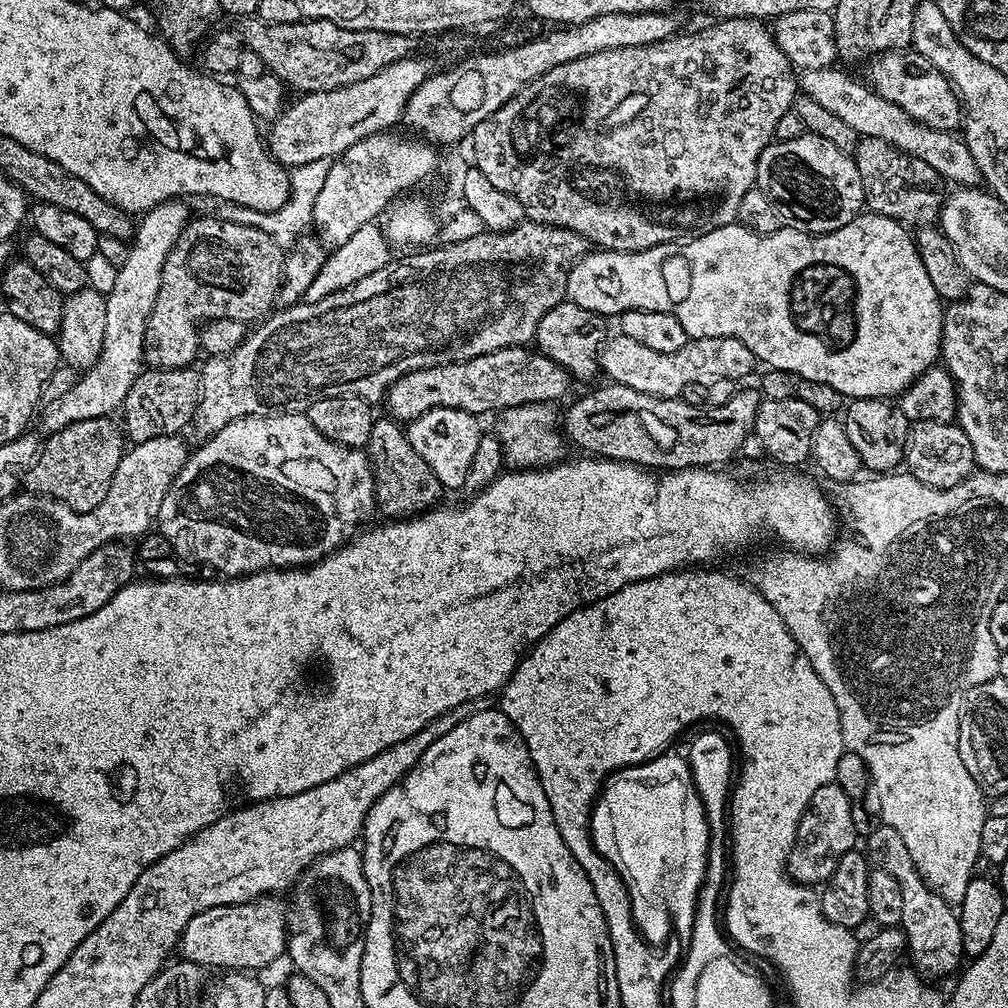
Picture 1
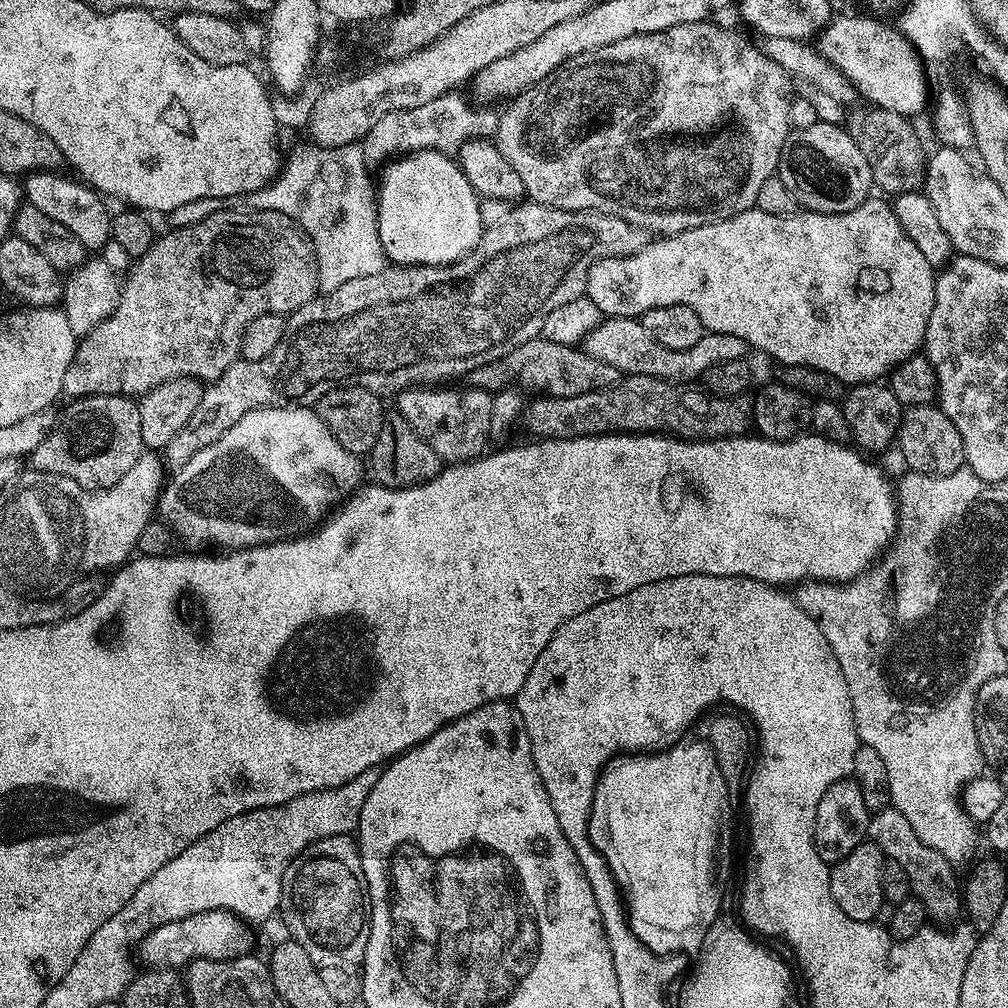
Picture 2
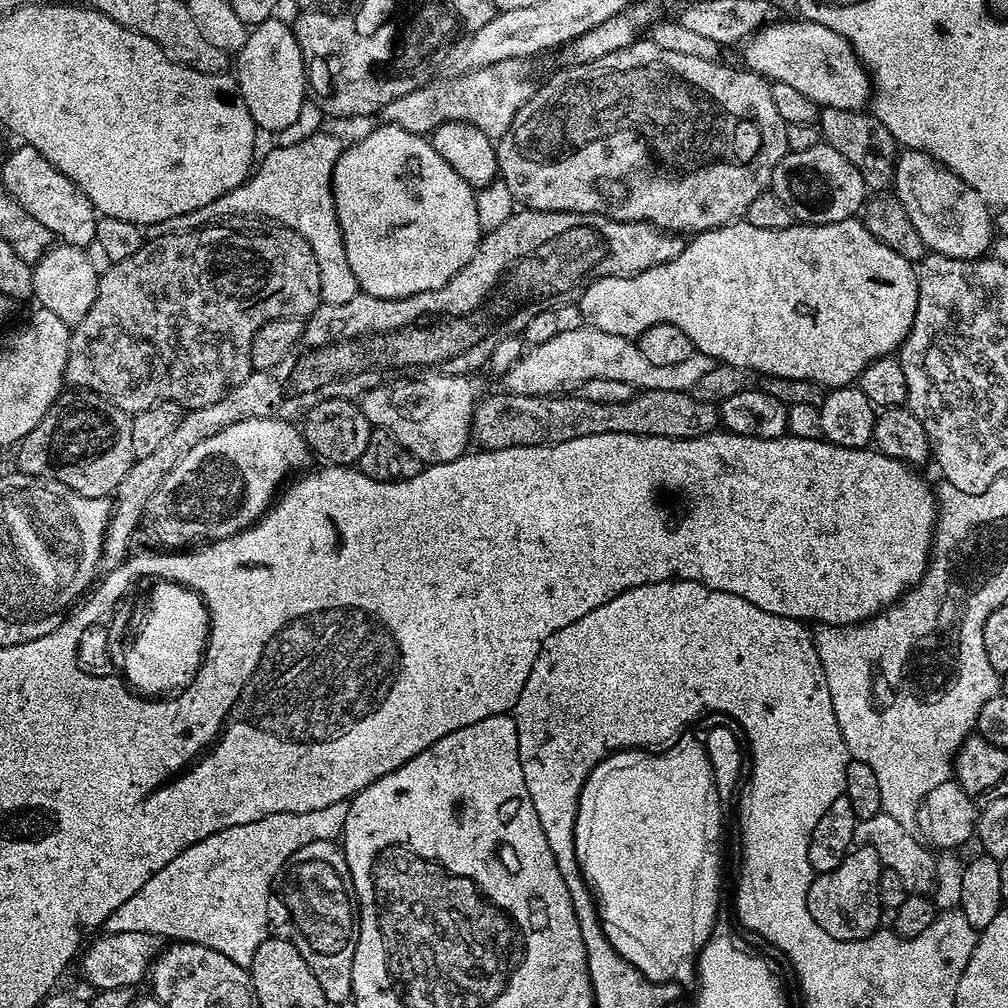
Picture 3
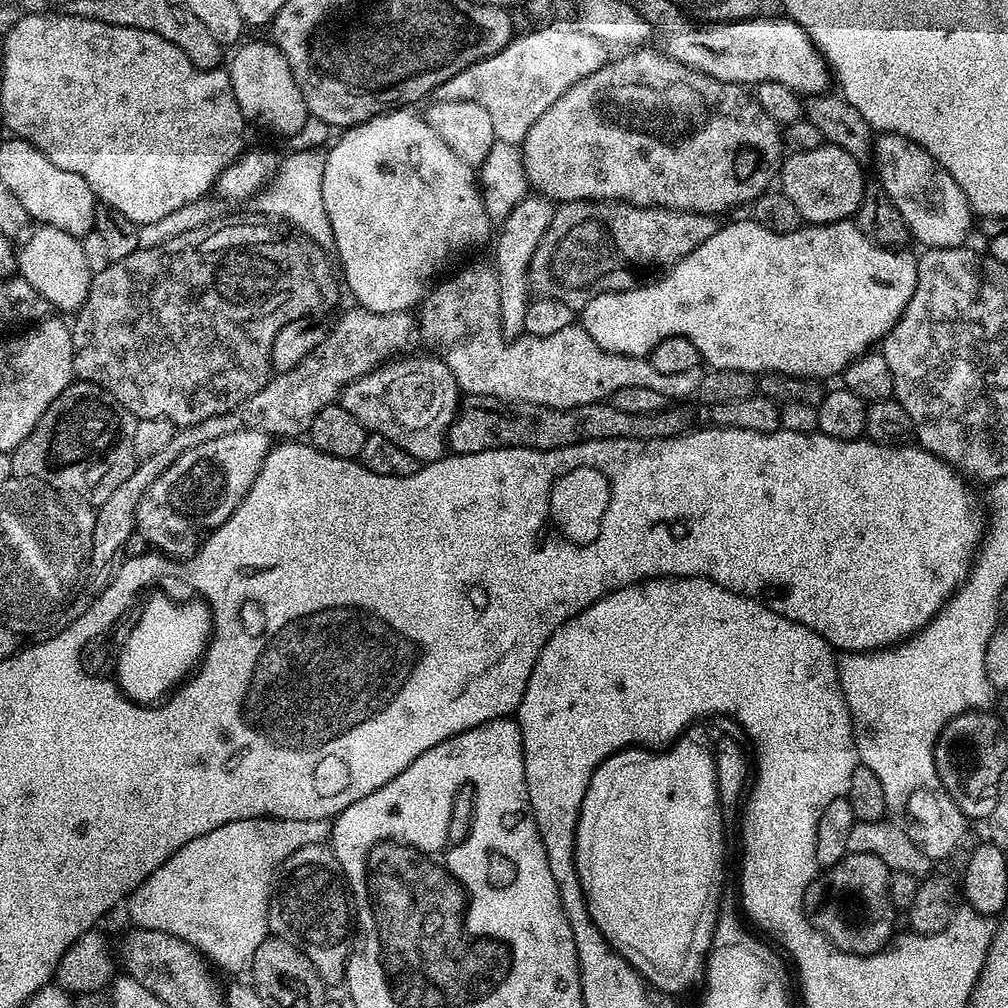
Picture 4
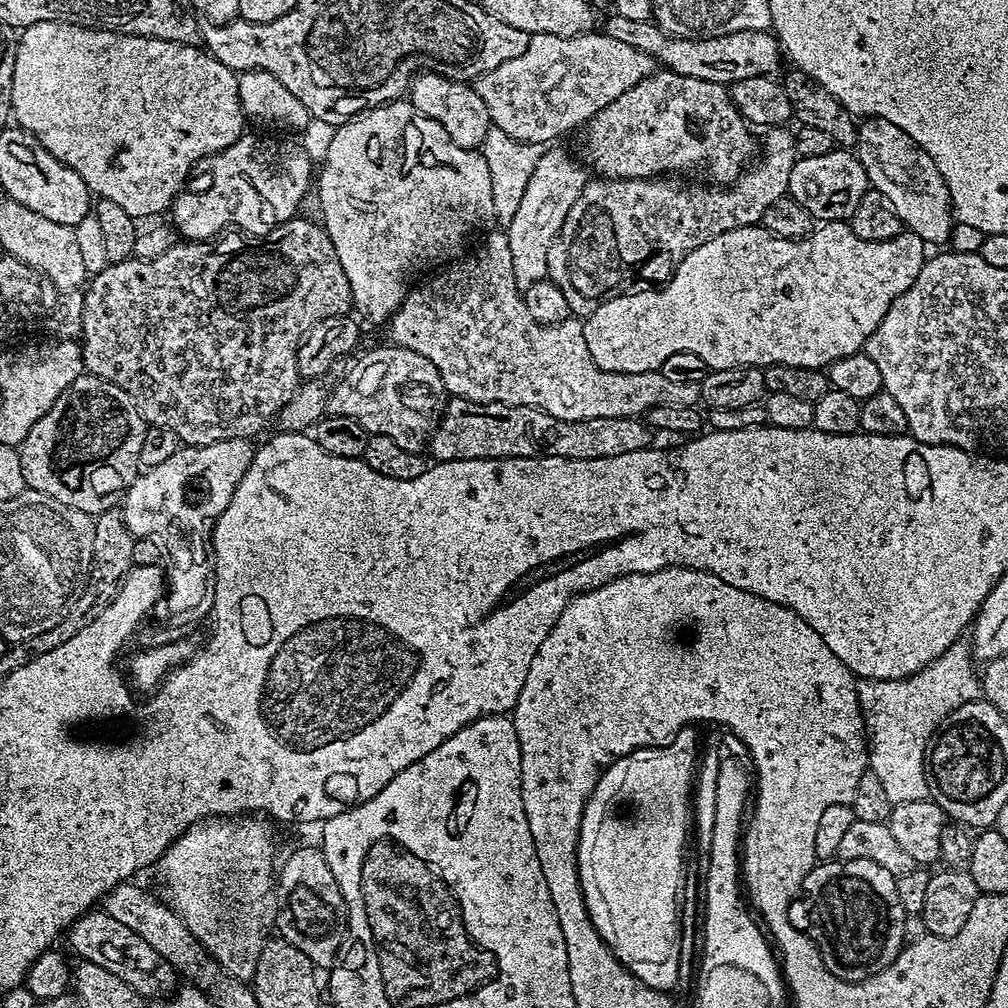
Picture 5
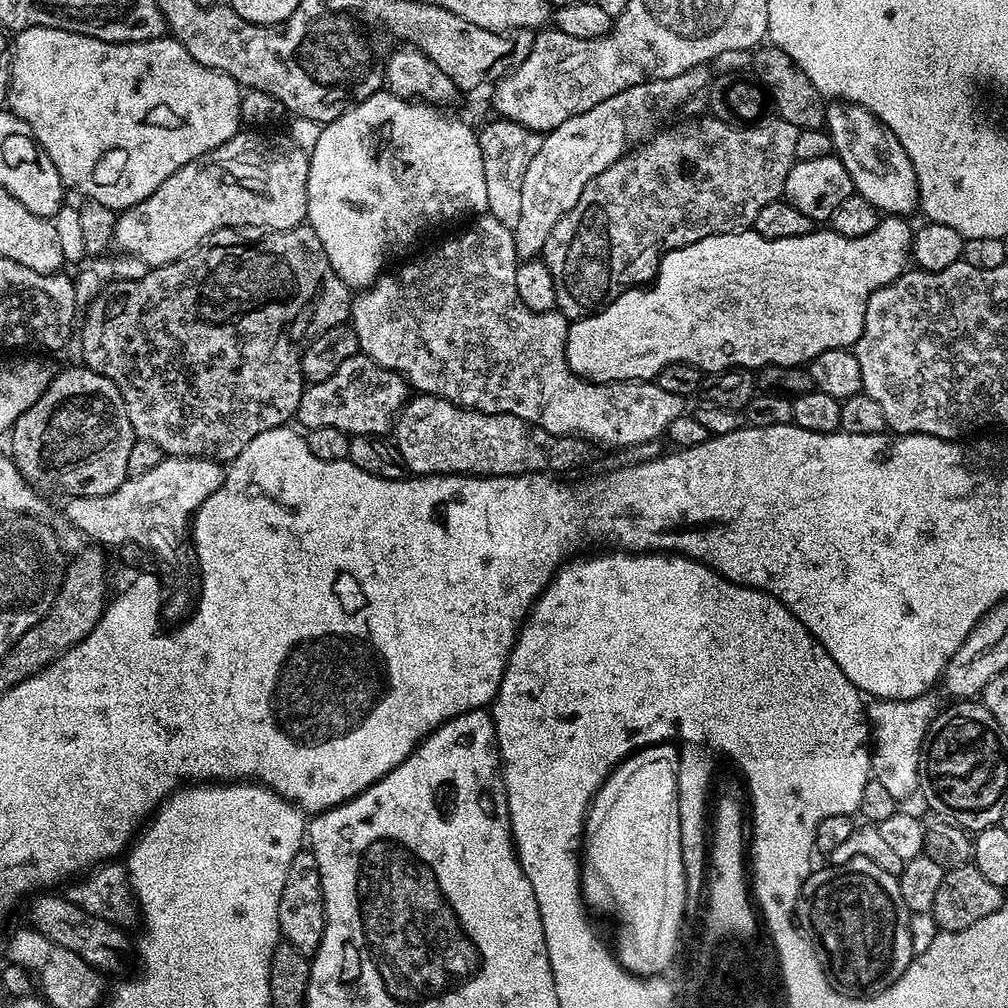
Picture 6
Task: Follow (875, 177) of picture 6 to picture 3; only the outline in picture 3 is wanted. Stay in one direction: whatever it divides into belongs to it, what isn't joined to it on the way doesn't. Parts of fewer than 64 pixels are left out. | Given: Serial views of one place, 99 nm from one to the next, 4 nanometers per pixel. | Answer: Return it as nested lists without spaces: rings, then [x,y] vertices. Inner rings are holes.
[[[915,150],[901,151],[895,157],[895,172],[891,183],[896,186],[894,195],[902,202],[908,220],[918,230],[925,249],[938,256],[959,260],[983,257],[983,252],[987,253],[991,249],[994,216],[990,205],[933,156]]]

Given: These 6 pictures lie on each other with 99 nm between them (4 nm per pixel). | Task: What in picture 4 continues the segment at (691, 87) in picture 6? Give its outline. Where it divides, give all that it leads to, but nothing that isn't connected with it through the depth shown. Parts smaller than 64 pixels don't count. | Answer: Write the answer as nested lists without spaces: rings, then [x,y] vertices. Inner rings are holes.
[[[528,194],[518,206],[510,212],[503,224],[499,225],[494,236],[496,244],[496,260],[494,267],[496,277],[500,283],[498,298],[501,309],[525,308],[530,304],[530,289],[528,287],[528,271],[534,250],[538,250],[538,242],[542,242],[542,234],[552,224],[552,214],[554,211],[553,201],[547,196],[539,194]]]

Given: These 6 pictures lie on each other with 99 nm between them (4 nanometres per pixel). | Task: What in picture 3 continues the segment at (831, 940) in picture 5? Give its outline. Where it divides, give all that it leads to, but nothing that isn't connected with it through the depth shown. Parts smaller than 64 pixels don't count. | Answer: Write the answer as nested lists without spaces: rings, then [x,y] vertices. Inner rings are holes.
[[[853,847],[844,861],[834,870],[819,873],[813,879],[808,891],[808,909],[830,934],[839,940],[867,940],[873,932],[881,927],[880,914],[882,907],[879,900],[879,876],[882,865],[875,850]]]

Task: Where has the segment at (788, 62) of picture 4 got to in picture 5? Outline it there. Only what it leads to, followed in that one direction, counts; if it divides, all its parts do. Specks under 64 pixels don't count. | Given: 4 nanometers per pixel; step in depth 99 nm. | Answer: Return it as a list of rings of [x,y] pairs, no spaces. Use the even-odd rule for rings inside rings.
[[[615,14],[609,16],[604,28],[602,24],[603,35],[618,38],[618,42],[626,42],[626,46],[634,46],[634,50],[642,50],[667,71],[677,72],[686,78],[702,78],[715,84],[730,86],[742,78],[772,76],[780,64],[780,56],[782,60],[780,42],[768,30],[742,30],[703,38],[672,36],[652,20],[634,22],[630,18],[622,18]]]

